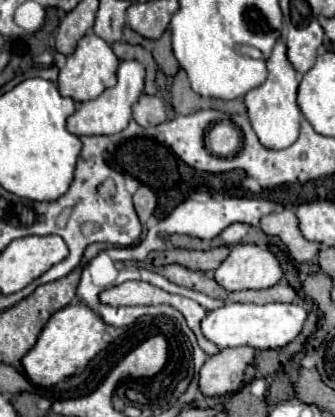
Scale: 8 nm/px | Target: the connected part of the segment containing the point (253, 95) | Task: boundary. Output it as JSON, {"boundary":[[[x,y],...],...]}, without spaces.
{"boundary":[[[277,39],[271,55],[265,59],[267,63],[267,71],[269,77],[265,83],[261,83],[259,87],[251,89],[245,95],[245,105],[247,105],[247,113],[249,113],[249,121],[259,137],[259,141],[267,147],[267,149],[285,149],[289,145],[293,145],[299,137],[299,123],[301,123],[301,109],[297,105],[297,71],[293,69],[293,65],[287,59],[287,45],[283,39]]]}

